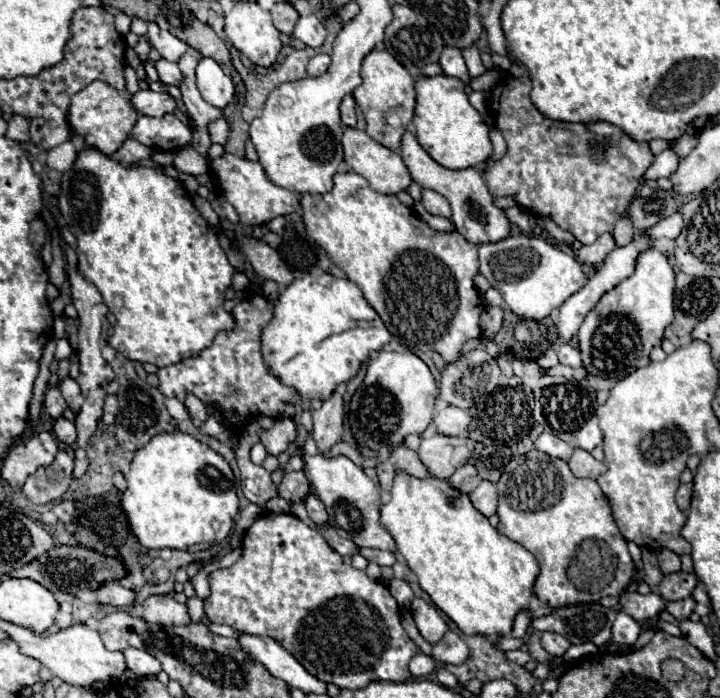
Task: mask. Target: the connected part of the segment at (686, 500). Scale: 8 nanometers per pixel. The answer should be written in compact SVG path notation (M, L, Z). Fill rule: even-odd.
M680 484L678 492L676 492L676 504L684 514L690 508L690 494L692 494L692 484Z

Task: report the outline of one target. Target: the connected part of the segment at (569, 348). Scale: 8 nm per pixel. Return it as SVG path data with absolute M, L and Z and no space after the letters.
M562 344L556 352L558 352L558 358L560 358L560 364L572 366L572 368L580 368L582 366L580 350L574 344Z

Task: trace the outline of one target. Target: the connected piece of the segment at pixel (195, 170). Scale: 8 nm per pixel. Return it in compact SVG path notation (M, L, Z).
M184 146L174 154L174 166L176 170L192 174L192 176L200 176L208 172L208 160L200 156L192 146Z

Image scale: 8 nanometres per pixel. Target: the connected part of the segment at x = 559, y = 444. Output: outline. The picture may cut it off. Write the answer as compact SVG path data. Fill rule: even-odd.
M540 434L538 436L538 440L536 440L536 448L540 450L540 452L546 452L546 454L550 454L550 456L554 456L554 458L562 458L562 460L568 460L570 456L572 456L572 446L568 446L568 444L564 444L560 438L556 438L556 436L552 436L552 434Z

